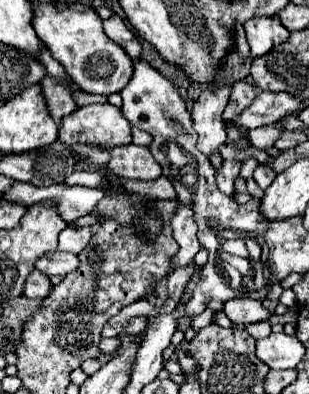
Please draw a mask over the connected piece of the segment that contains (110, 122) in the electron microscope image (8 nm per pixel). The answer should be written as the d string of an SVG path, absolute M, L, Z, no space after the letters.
M102 103L102 105L86 105L86 107L80 107L80 109L72 111L70 115L66 115L66 119L62 119L58 137L66 145L74 145L74 143L98 145L98 143L102 143L104 147L118 147L118 145L130 145L132 143L132 131L130 129L132 127L130 127L128 119L122 115L120 107L114 107L110 103Z

